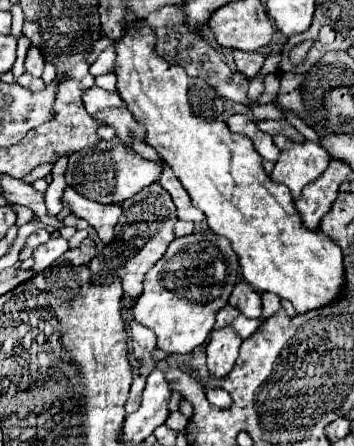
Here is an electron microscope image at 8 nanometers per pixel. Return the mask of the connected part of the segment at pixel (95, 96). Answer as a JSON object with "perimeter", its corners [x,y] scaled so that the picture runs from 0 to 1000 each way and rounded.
{"perimeter":[[[257,193],[257,197],[234,202],[234,233],[240,233],[246,251],[263,260],[280,247],[319,242],[319,238],[347,238],[347,224],[342,224],[342,215],[331,206],[302,206],[291,197]]]}

